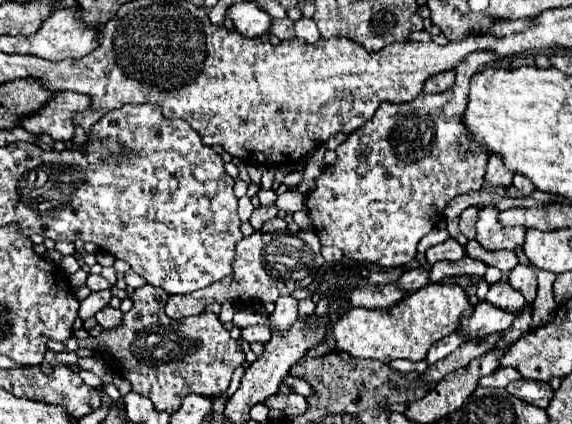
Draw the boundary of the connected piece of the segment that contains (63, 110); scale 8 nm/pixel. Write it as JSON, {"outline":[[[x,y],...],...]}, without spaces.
{"outline":[[[58,92],[44,108],[24,118],[20,124],[32,134],[48,134],[54,140],[68,142],[74,136],[74,112],[90,108],[90,96],[78,92]]]}

